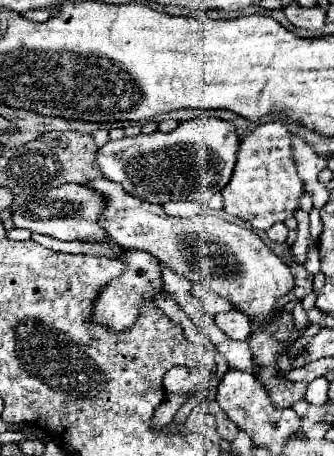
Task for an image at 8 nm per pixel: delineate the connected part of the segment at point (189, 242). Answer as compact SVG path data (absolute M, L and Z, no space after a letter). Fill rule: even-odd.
M106 178L92 180L88 186L108 198L100 224L106 228L112 242L150 252L190 282L220 276L220 282L224 280L226 284L226 298L236 308L244 306L244 314L262 320L262 316L270 314L276 300L292 288L290 268L286 268L286 264L252 230L214 214L200 214L192 218L168 216L160 204L142 202L122 192L120 184Z

